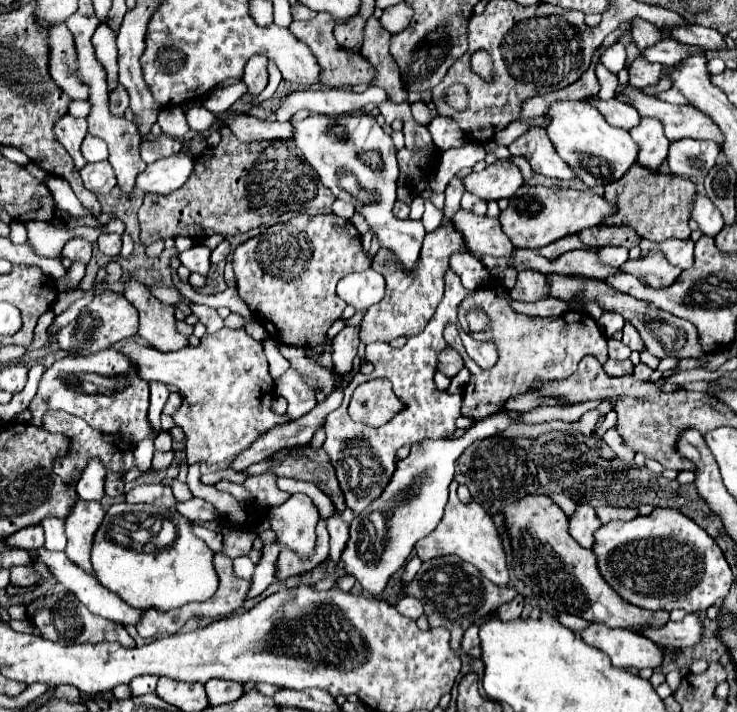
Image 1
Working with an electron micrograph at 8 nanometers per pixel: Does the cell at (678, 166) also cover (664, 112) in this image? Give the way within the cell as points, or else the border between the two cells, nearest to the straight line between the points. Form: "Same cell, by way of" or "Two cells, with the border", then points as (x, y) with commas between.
Two cells, with the border (671, 142), (682, 140), (686, 137), (689, 137), (692, 139), (714, 141), (715, 144), (719, 144)

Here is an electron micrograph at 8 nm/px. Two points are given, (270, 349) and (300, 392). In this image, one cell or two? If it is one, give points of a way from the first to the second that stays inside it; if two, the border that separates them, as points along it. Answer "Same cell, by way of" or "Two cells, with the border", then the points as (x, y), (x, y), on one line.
Two cells, with the border (275, 382), (278, 379), (280, 379), (280, 377), (282, 377), (282, 375), (284, 375), (284, 373), (288, 371), (288, 369), (291, 368)

